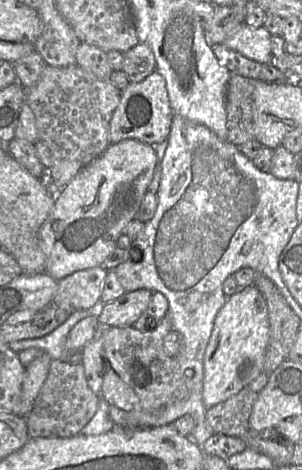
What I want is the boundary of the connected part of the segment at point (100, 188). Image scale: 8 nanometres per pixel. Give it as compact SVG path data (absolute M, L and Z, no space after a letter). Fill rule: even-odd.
M125 139L110 144L100 156L84 166L57 193L53 209L40 228L41 247L47 259L45 273L55 280L60 280L78 270L103 266L115 252L120 236L136 218L141 201L149 190L158 166L158 156L151 145L136 139Z

